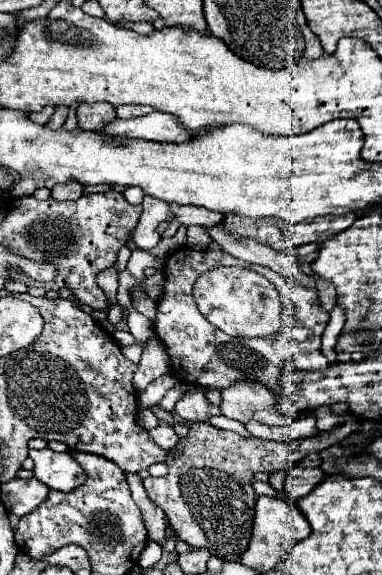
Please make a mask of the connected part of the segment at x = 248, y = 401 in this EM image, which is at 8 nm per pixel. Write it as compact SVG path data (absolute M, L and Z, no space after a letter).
M238 382L226 390L222 390L222 416L248 424L252 420L280 426L290 420L276 408L274 394L258 382Z

